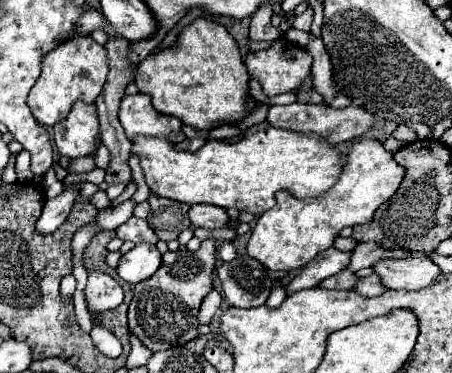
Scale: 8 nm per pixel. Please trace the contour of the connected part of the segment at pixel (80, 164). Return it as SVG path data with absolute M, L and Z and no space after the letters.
M92 156L71 159L68 171L74 174L88 172L96 168Z

